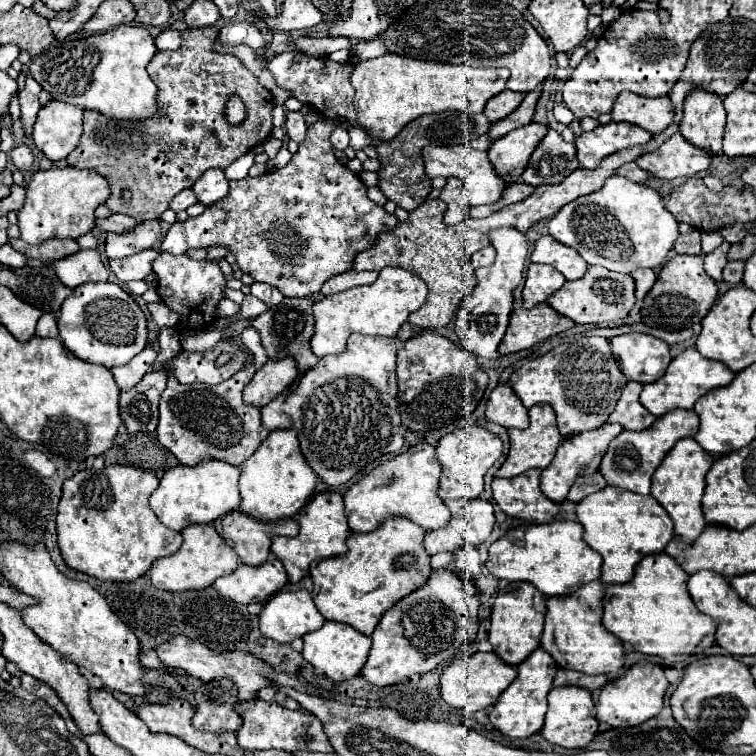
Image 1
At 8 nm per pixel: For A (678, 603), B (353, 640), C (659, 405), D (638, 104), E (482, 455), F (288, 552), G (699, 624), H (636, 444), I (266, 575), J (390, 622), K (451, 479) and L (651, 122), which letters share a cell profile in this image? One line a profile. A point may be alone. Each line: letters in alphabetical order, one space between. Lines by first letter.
A G
B
C
D L
E K
F
H
I
J

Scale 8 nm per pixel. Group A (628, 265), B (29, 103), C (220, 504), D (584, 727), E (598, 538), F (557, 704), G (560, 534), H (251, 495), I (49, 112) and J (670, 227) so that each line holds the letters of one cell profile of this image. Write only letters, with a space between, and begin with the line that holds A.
A J
B
C
D F
E
G
H
I

